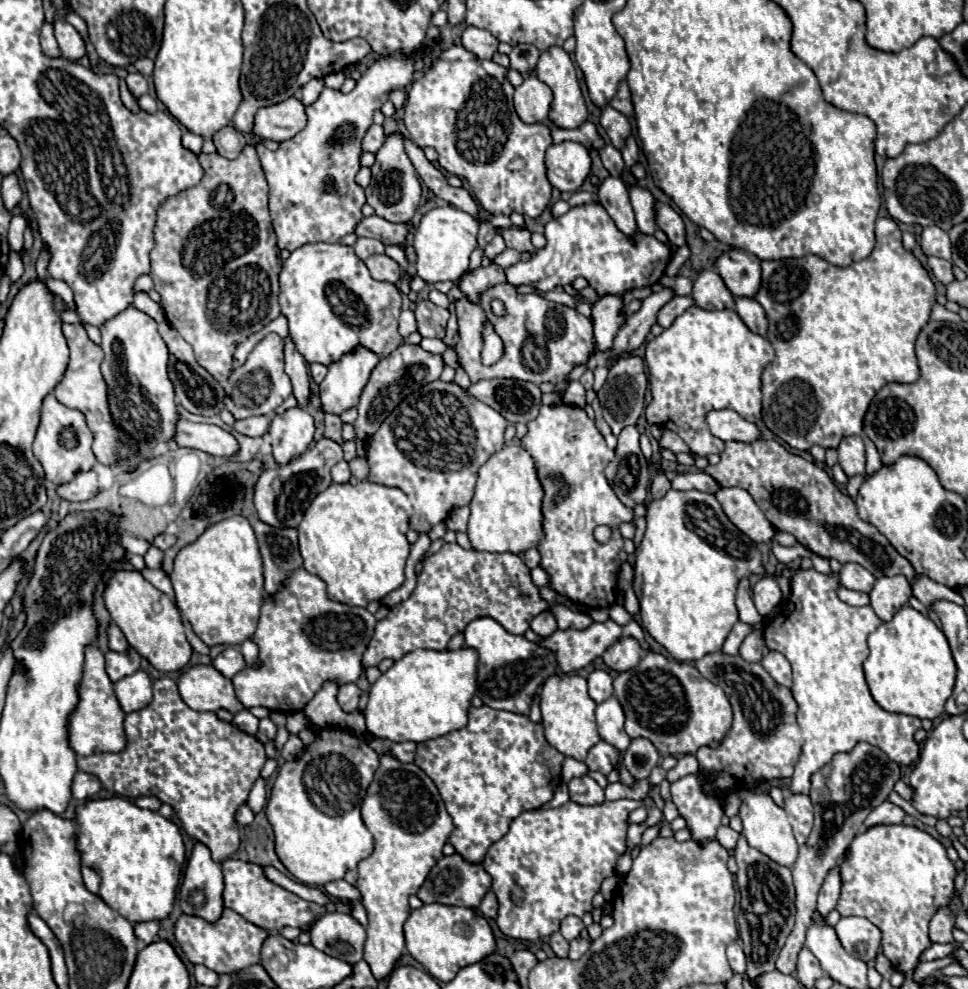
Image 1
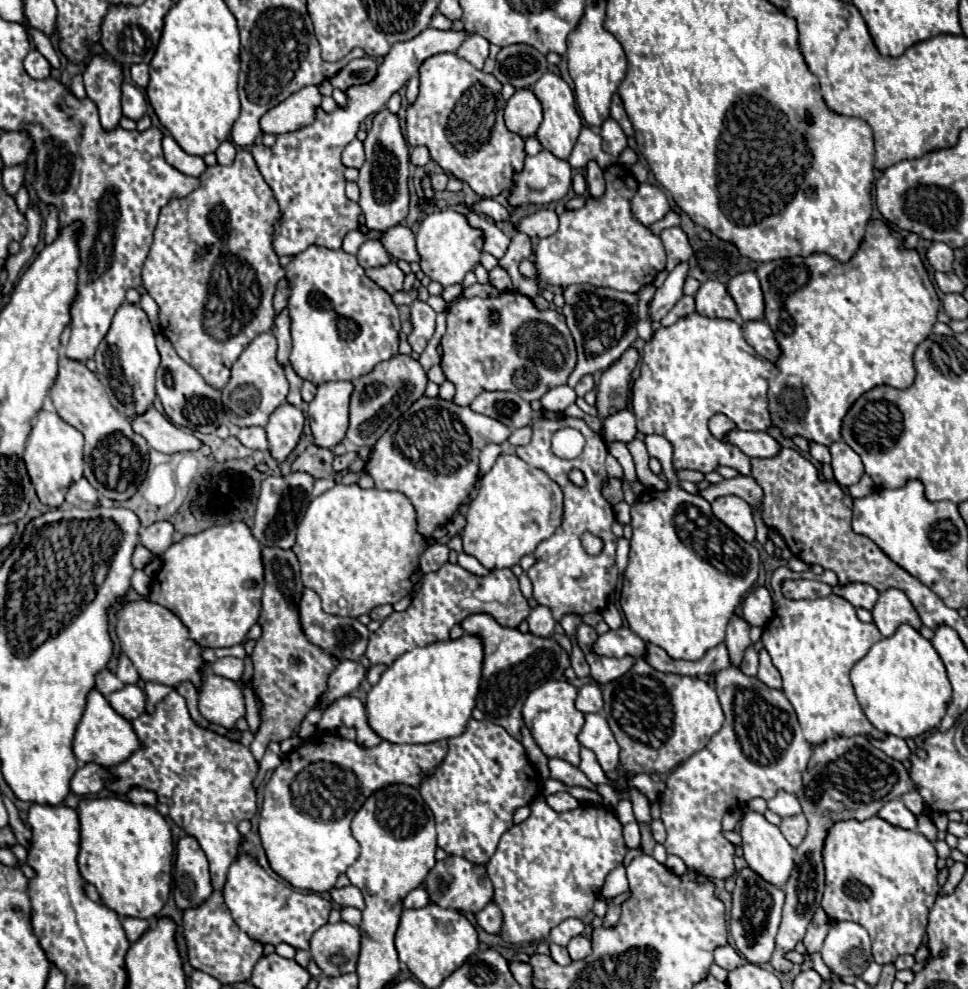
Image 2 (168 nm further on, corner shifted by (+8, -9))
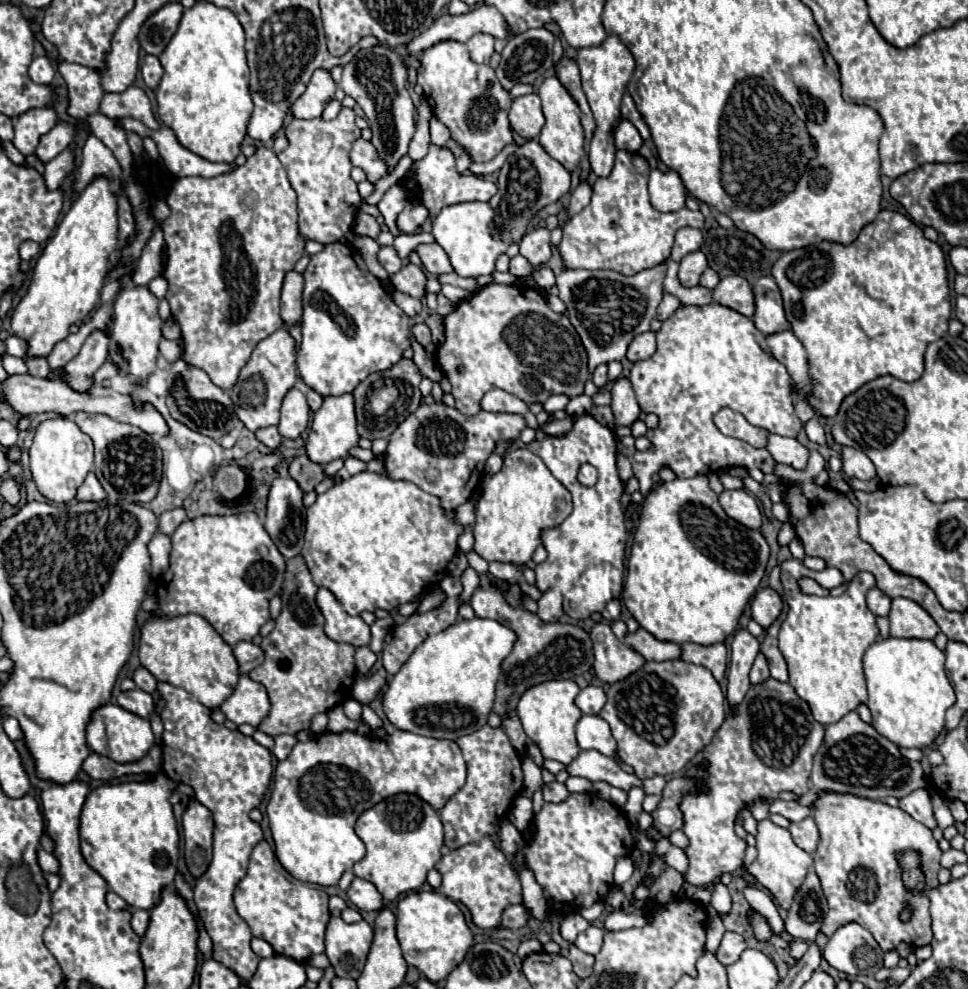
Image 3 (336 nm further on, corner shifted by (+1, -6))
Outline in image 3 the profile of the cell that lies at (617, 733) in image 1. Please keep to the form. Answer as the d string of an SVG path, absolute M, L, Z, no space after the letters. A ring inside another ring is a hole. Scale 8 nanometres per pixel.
M583 715L577 723L577 743L581 749L595 749L601 755L615 757L615 739L611 739L611 729L599 715Z

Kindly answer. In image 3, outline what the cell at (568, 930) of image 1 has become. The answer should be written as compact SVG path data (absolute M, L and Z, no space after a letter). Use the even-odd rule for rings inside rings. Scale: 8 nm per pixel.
M573 913L573 915L569 915L569 917L565 917L563 919L563 923L561 923L561 935L563 935L563 939L567 939L567 941L575 941L575 937L581 933L581 931L585 931L589 927L589 921L585 921L579 913Z

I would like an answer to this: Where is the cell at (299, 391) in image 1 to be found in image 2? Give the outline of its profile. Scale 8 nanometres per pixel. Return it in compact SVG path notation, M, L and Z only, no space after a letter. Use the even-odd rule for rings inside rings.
M282 310L282 314L274 320L272 334L278 340L278 354L276 360L280 366L288 366L288 354L290 354L290 322L288 322L288 312Z

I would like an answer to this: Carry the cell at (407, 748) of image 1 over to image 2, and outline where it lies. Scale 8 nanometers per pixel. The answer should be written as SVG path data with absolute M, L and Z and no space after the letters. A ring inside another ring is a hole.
M316 732L310 740L306 740L300 748L296 748L284 758L284 762L274 770L272 778L264 788L258 830L272 870L298 890L310 892L332 890L336 878L344 874L346 868L352 866L360 856L360 844L350 832L350 820L354 818L356 810L366 802L366 798L372 792L376 792L386 784L404 782L418 788L420 778L424 774L432 774L432 770L442 762L446 752L448 752L446 740L416 746L380 742L374 748L364 748L352 740L338 736L336 732Z

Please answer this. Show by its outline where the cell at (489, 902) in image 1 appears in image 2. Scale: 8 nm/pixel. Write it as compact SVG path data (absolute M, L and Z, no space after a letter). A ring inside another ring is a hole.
M488 902L480 912L476 912L476 920L478 926L484 928L490 934L498 934L500 926L502 926L502 914L500 908L494 902Z

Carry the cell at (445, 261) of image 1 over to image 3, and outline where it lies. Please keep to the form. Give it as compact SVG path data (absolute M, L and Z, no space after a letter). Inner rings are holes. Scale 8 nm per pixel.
M525 141L499 169L499 183L495 197L489 203L467 201L445 207L433 219L435 241L445 249L449 261L461 277L479 277L495 271L495 261L507 251L511 243L519 243L525 235L529 221L549 203L555 203L571 187L569 171L547 155L547 151L535 141ZM505 199L505 211L503 211Z

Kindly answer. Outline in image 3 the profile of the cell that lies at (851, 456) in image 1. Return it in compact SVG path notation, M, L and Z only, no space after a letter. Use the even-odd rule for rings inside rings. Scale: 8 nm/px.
M843 447L841 461L843 461L843 471L847 477L857 477L857 479L873 479L875 477L875 465L859 449Z

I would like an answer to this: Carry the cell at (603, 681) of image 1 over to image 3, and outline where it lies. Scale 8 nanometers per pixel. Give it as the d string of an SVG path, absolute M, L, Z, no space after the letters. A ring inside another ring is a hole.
M587 685L585 689L579 691L579 695L575 697L575 705L583 711L583 713L589 713L589 715L597 715L603 705L605 705L607 697L603 693L601 687L595 687L595 685Z

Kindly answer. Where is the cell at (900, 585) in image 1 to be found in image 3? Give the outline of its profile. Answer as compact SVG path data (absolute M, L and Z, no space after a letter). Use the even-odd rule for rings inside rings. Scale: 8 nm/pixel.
M893 599L891 613L891 637L905 639L933 639L939 633L935 619L911 599Z

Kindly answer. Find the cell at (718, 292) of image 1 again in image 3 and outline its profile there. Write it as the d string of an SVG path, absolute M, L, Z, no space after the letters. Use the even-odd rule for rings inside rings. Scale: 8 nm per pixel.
M731 275L731 277L723 277L719 281L719 285L713 289L713 299L725 307L731 307L735 311L739 311L745 317L753 317L755 313L755 295L753 295L753 287L749 285L747 279L739 277L739 275Z

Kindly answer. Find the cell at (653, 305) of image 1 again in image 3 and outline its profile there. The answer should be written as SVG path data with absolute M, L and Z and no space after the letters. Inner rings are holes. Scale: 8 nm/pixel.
M693 251L679 263L679 281L685 287L695 287L705 269L707 269L707 257L701 251Z

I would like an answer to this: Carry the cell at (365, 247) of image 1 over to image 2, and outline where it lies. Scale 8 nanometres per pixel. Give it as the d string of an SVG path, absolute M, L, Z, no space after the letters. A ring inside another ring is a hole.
M366 240L360 246L356 258L362 268L376 268L376 266L384 266L390 262L390 254L380 246L378 240Z

